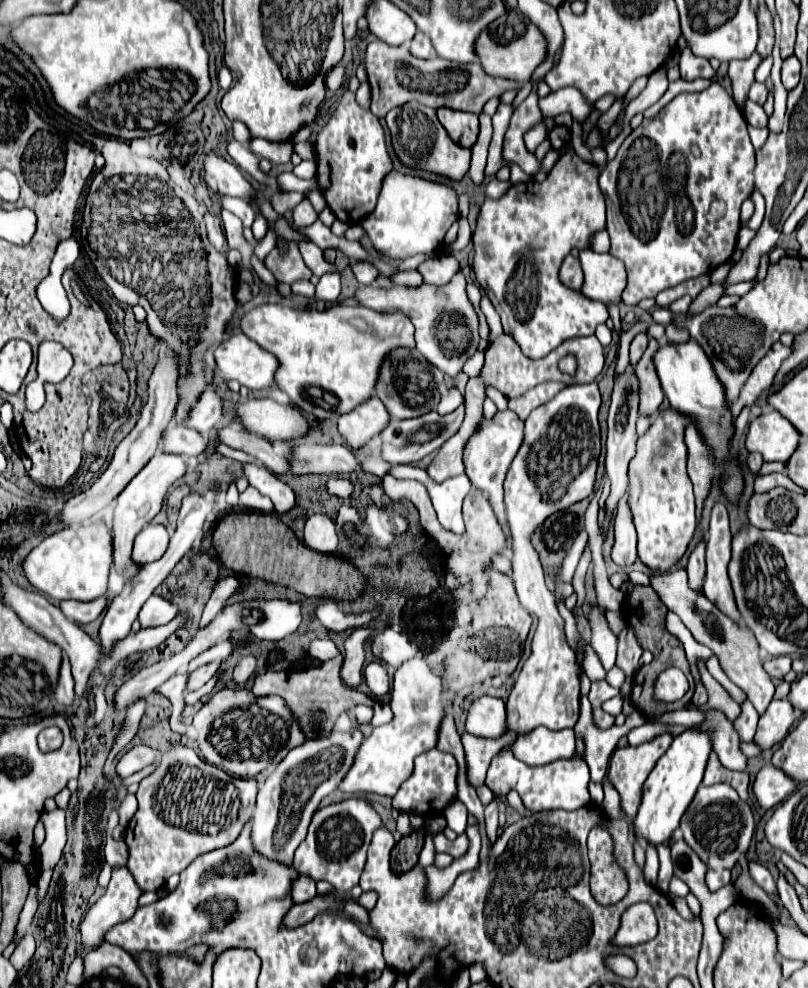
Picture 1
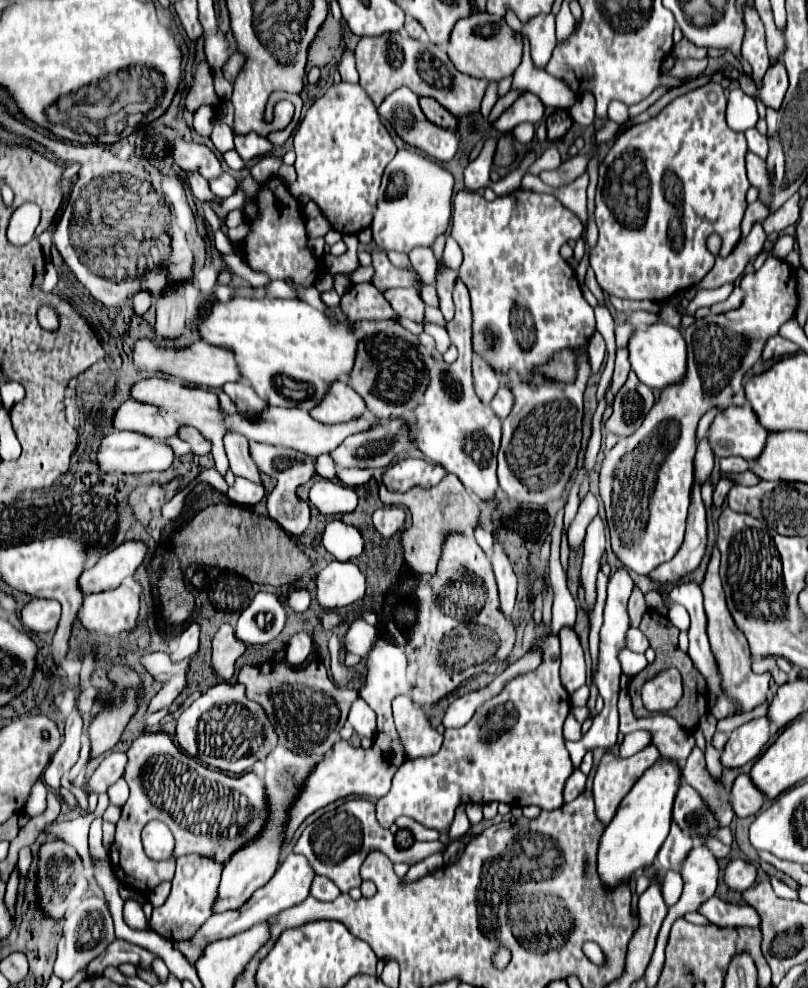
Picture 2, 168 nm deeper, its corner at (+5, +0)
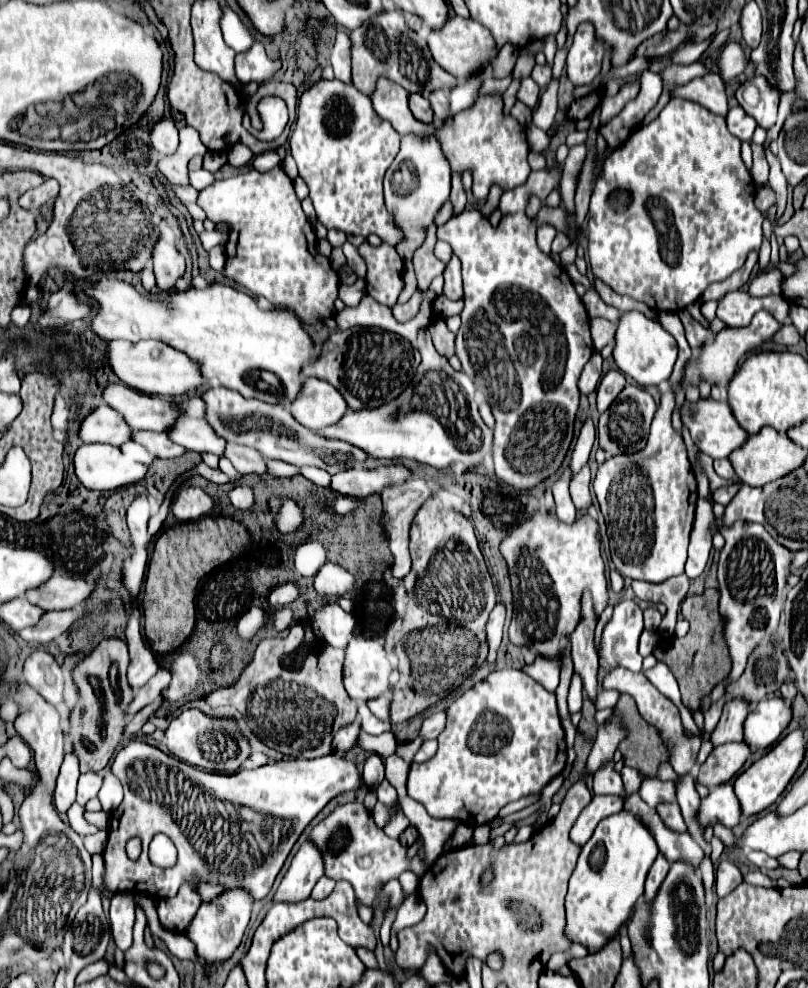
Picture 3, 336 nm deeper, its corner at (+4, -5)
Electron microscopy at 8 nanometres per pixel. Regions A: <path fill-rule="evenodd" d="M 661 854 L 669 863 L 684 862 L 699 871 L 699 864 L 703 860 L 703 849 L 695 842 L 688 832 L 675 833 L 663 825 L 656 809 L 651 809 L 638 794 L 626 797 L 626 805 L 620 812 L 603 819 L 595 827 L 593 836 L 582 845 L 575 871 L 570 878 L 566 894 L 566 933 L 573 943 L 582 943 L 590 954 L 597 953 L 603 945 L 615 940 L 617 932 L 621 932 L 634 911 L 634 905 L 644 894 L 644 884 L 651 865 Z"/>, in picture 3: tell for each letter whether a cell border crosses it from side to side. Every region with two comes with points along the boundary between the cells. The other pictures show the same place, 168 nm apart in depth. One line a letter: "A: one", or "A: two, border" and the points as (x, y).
A: two, border (624, 809), (632, 809), (647, 824), (660, 853)

